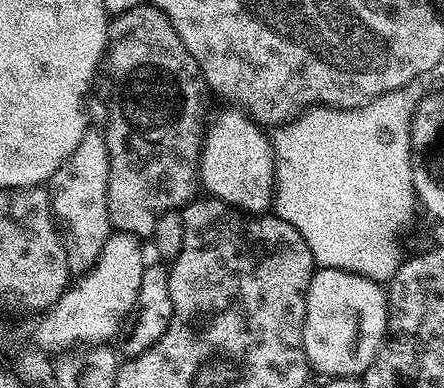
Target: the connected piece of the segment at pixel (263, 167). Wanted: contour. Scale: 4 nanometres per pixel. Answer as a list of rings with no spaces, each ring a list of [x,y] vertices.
[[[227,106],[224,107],[224,112],[219,112],[216,114],[215,117],[210,117],[209,123],[206,125],[204,134],[203,134],[203,141],[201,143],[201,147],[199,150],[199,165],[197,171],[197,180],[198,183],[201,185],[202,191],[203,188],[205,191],[204,193],[210,194],[216,200],[223,200],[226,204],[231,205],[232,208],[238,208],[240,212],[244,214],[263,214],[268,211],[272,207],[273,201],[275,199],[275,165],[277,163],[275,159],[275,149],[273,147],[272,141],[269,139],[268,133],[267,136],[262,127],[256,124],[254,120],[251,119],[250,116],[247,115],[246,112],[234,107],[234,106]]]

